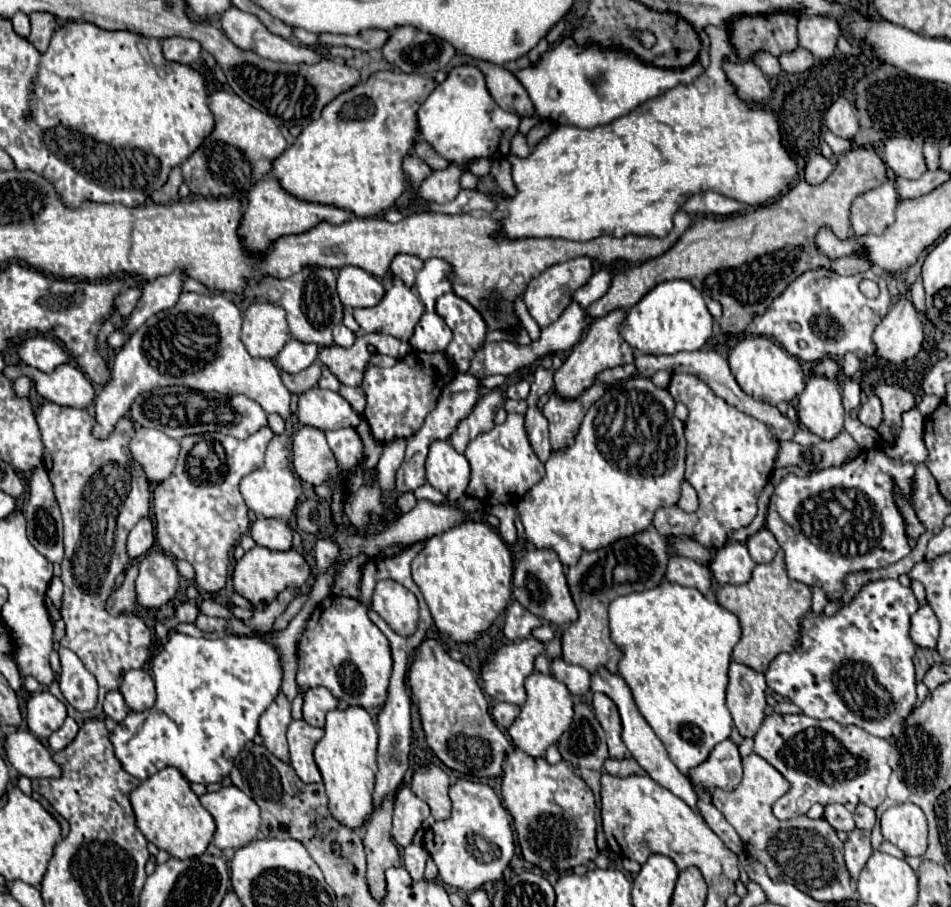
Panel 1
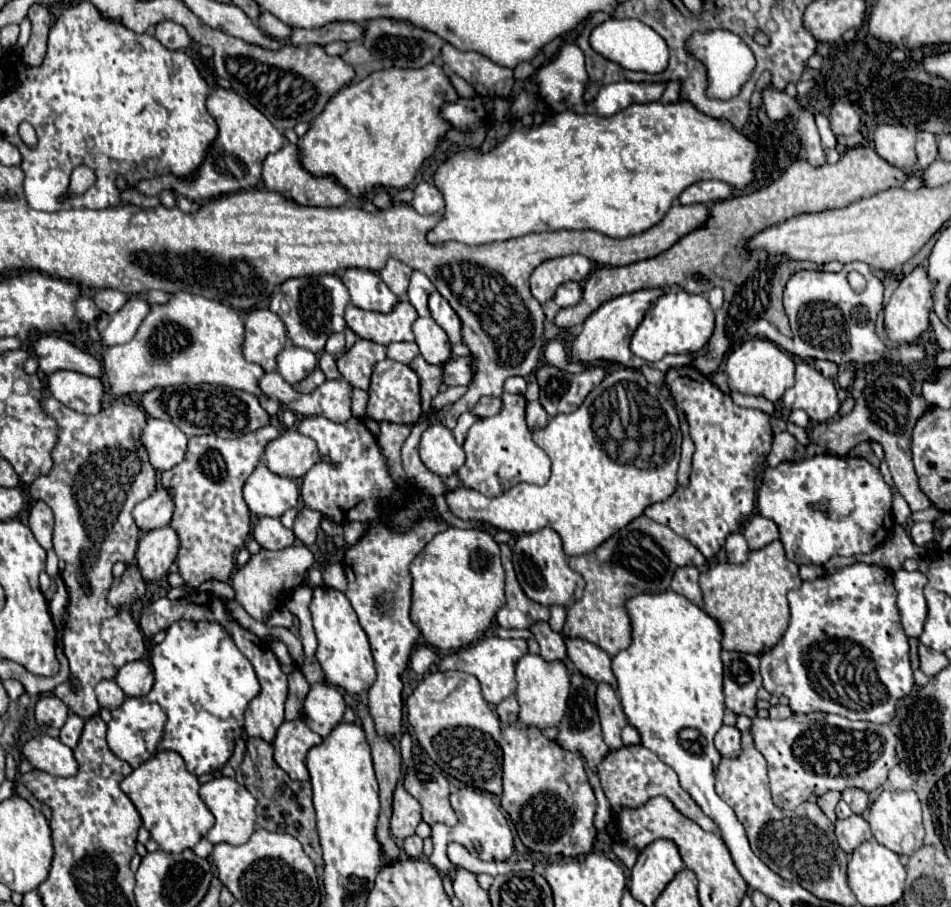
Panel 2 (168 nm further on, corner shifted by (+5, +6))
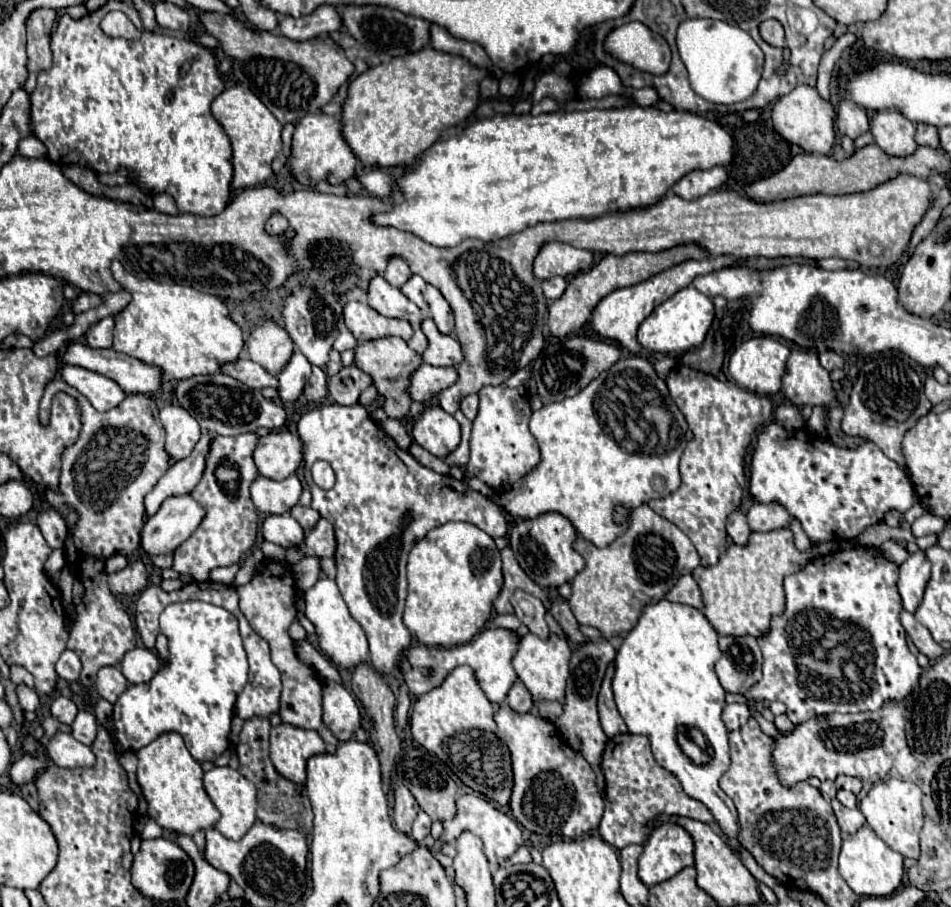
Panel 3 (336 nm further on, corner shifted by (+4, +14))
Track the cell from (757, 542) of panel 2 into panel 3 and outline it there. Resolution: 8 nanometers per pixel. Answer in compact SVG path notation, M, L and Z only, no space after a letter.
M756 502L748 510L748 526L754 532L770 532L776 528L784 528L788 526L788 522L790 522L790 514L778 502L770 502L770 504Z

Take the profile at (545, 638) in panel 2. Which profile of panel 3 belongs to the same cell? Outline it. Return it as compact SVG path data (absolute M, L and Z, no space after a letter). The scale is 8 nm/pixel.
M516 590L512 594L510 602L514 606L514 614L518 616L518 620L522 620L522 624L526 624L532 634L538 634L540 638L548 638L550 636L548 624L544 620L546 608L544 608L542 600L534 598L532 594L526 594L522 590Z

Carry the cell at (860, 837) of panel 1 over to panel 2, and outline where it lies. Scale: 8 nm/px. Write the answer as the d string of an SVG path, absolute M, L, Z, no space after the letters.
M851 816L847 820L837 820L835 836L837 836L841 850L849 856L857 846L861 846L867 838L871 838L871 830L865 818Z

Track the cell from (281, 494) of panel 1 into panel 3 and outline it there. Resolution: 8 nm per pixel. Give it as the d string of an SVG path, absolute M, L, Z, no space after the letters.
M296 474L288 476L282 482L258 476L250 486L250 494L258 512L286 514L290 512L292 506L298 504L300 494L302 494L302 484L296 478Z

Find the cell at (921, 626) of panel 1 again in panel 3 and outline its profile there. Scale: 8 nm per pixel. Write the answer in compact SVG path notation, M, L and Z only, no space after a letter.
M918 550L910 554L906 562L900 566L898 590L904 602L904 610L914 612L918 608L928 580L930 580L930 560L926 558L924 550Z

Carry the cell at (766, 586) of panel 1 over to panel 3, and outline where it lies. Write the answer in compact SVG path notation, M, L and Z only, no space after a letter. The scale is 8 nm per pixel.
M778 528L770 532L752 532L748 544L738 546L732 544L728 550L720 556L720 562L712 568L698 566L692 576L698 582L704 598L704 616L710 620L710 624L716 628L718 634L722 636L762 636L770 628L770 614L782 614L784 606L784 590L782 590L782 580L786 574L798 572L802 566L808 564L810 558L826 555L835 547L835 541L827 541L821 544L812 544L806 552L796 550L794 538L790 528Z

